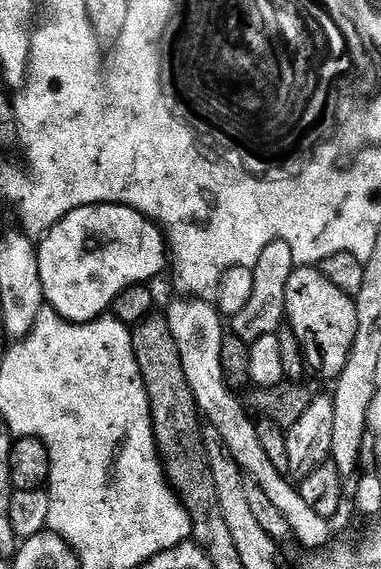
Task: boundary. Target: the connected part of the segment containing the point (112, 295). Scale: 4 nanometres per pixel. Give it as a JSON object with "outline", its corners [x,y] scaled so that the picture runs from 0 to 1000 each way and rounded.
{"outline":[[[215,362],[160,385],[100,427],[105,485],[118,529],[165,561],[213,569],[273,557],[315,518],[352,503],[383,501],[438,467],[438,415],[430,402],[344,362]]]}

